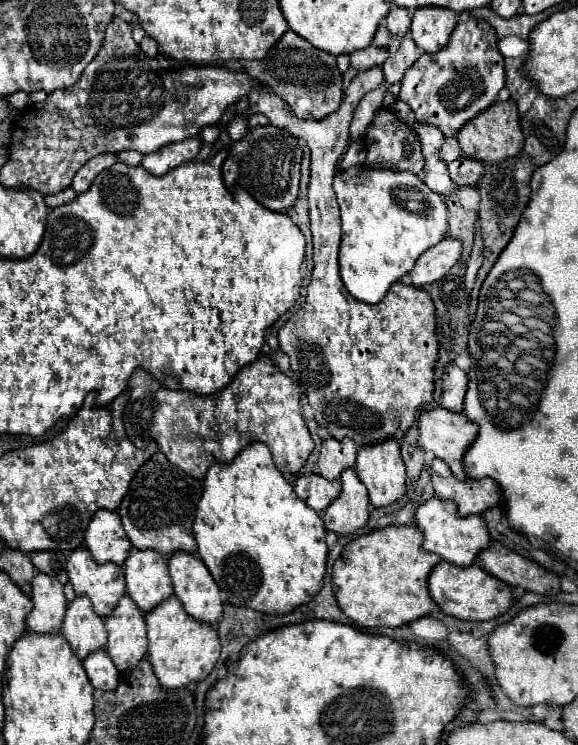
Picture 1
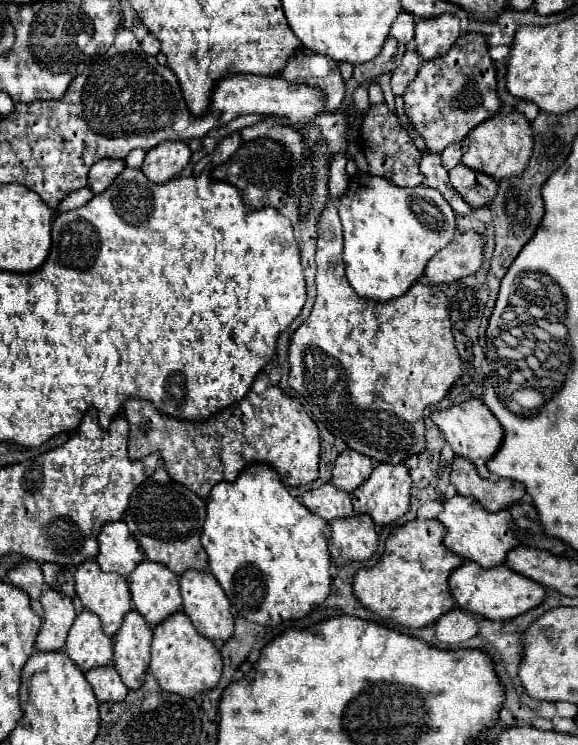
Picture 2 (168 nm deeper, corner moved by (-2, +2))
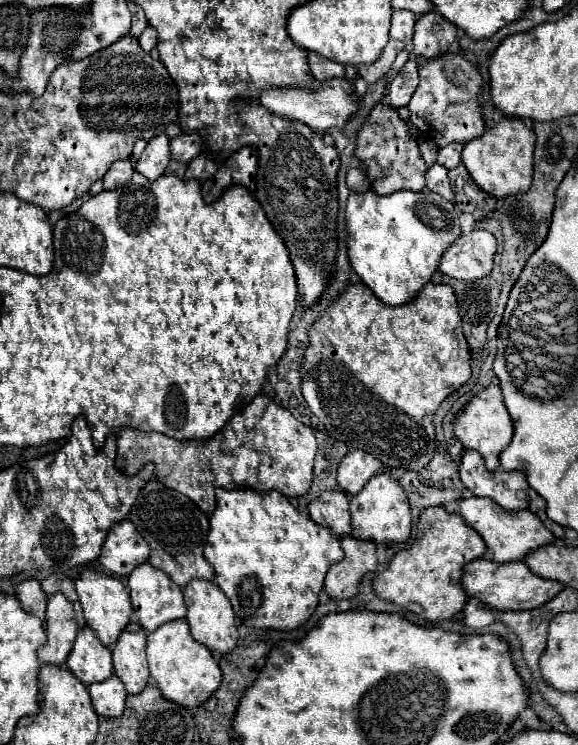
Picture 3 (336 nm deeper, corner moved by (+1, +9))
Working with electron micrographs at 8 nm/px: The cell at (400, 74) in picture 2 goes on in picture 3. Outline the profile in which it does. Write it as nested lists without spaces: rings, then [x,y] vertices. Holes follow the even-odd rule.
[[[409,59],[403,69],[399,71],[399,75],[391,81],[389,85],[389,93],[387,93],[387,105],[393,109],[401,109],[407,107],[411,101],[411,95],[415,93],[419,85],[419,75],[417,75],[417,63],[413,59]]]

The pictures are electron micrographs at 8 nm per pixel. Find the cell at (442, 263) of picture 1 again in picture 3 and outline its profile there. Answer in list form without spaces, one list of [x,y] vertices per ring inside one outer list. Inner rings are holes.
[[[473,229],[467,235],[463,233],[457,239],[457,243],[449,247],[449,251],[441,259],[439,271],[453,277],[453,279],[459,279],[459,281],[477,281],[477,279],[483,279],[483,277],[487,277],[491,273],[495,253],[497,253],[497,239],[489,231]]]

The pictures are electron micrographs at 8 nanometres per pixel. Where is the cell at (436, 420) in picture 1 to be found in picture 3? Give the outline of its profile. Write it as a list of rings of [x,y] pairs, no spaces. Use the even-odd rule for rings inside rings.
[[[489,385],[487,389],[483,389],[481,393],[477,393],[463,407],[463,411],[455,417],[453,431],[461,439],[461,443],[463,443],[465,449],[479,451],[485,457],[485,465],[491,471],[497,471],[499,469],[499,455],[509,445],[509,441],[513,437],[513,421],[509,417],[509,411],[505,409],[501,387],[499,385]]]

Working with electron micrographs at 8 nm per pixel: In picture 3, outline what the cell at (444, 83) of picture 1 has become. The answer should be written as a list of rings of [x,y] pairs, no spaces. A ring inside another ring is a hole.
[[[449,53],[437,59],[429,59],[419,67],[419,87],[411,97],[409,113],[411,123],[439,147],[449,143],[469,143],[477,135],[485,133],[485,121],[481,117],[479,93],[481,73],[473,63],[463,59],[459,53]]]

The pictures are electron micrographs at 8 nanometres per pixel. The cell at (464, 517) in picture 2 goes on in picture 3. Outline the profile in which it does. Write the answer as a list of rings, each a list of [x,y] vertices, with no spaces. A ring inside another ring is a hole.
[[[469,497],[459,501],[459,515],[465,519],[467,525],[471,525],[487,543],[489,559],[499,561],[499,563],[509,563],[509,561],[523,561],[531,551],[549,545],[555,541],[553,533],[545,529],[541,519],[533,515],[529,509],[523,511],[505,511],[491,499],[479,499],[479,497]]]

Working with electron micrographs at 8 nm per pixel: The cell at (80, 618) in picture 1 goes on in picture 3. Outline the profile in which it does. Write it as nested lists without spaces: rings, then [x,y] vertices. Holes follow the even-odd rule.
[[[89,627],[79,629],[77,641],[67,659],[67,669],[85,685],[101,683],[113,675],[109,649]]]

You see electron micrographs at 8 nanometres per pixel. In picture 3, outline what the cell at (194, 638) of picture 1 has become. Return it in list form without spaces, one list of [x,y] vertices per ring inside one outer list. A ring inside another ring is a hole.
[[[185,619],[165,623],[157,631],[149,633],[147,637],[147,661],[151,679],[161,689],[161,695],[167,701],[173,701],[177,705],[185,705],[187,709],[203,705],[213,691],[217,691],[221,683],[221,669],[217,661],[213,659],[211,651],[197,643],[191,637],[189,625]]]

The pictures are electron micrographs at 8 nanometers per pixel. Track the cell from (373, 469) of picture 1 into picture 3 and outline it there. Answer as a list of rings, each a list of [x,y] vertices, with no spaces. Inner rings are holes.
[[[383,471],[377,477],[373,477],[353,497],[353,501],[349,505],[349,513],[351,513],[351,527],[353,527],[351,537],[355,537],[355,539],[373,541],[377,545],[409,541],[409,535],[411,535],[411,509],[409,509],[409,501],[405,497],[401,485],[393,477],[389,477],[387,471]]]

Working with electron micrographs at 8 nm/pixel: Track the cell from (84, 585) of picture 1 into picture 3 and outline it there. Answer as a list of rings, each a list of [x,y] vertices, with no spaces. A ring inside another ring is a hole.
[[[83,571],[77,577],[75,587],[77,587],[77,595],[79,595],[79,601],[81,601],[87,625],[95,631],[97,639],[101,639],[101,643],[105,647],[113,647],[117,643],[119,635],[131,623],[131,617],[133,617],[129,591],[125,589],[125,585],[119,579],[97,573],[97,571]]]

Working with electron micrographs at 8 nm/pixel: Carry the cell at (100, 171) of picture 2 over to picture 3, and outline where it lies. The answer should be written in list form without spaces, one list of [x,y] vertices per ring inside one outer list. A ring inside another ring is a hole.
[[[129,159],[125,161],[115,161],[109,171],[105,173],[103,181],[105,181],[105,189],[117,189],[121,185],[125,185],[133,175],[133,165]]]

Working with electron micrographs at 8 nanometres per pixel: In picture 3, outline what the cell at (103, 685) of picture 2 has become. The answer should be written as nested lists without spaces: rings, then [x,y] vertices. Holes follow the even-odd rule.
[[[111,675],[103,683],[89,685],[89,695],[93,701],[93,709],[101,717],[121,717],[125,709],[125,687],[117,675]]]

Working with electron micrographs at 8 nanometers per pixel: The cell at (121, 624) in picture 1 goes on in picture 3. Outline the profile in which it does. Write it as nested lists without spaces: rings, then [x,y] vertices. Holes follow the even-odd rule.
[[[131,623],[121,633],[117,645],[113,647],[113,667],[115,675],[123,681],[129,695],[141,693],[149,683],[149,669],[145,659],[147,631],[139,623]]]

